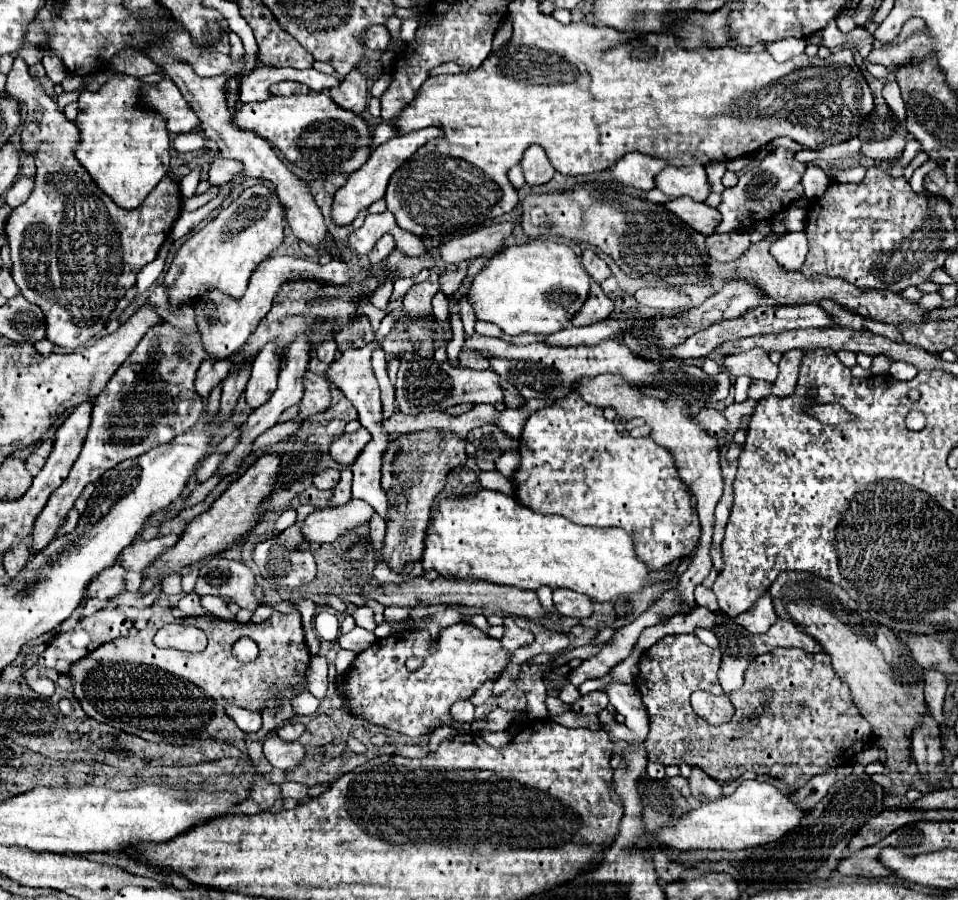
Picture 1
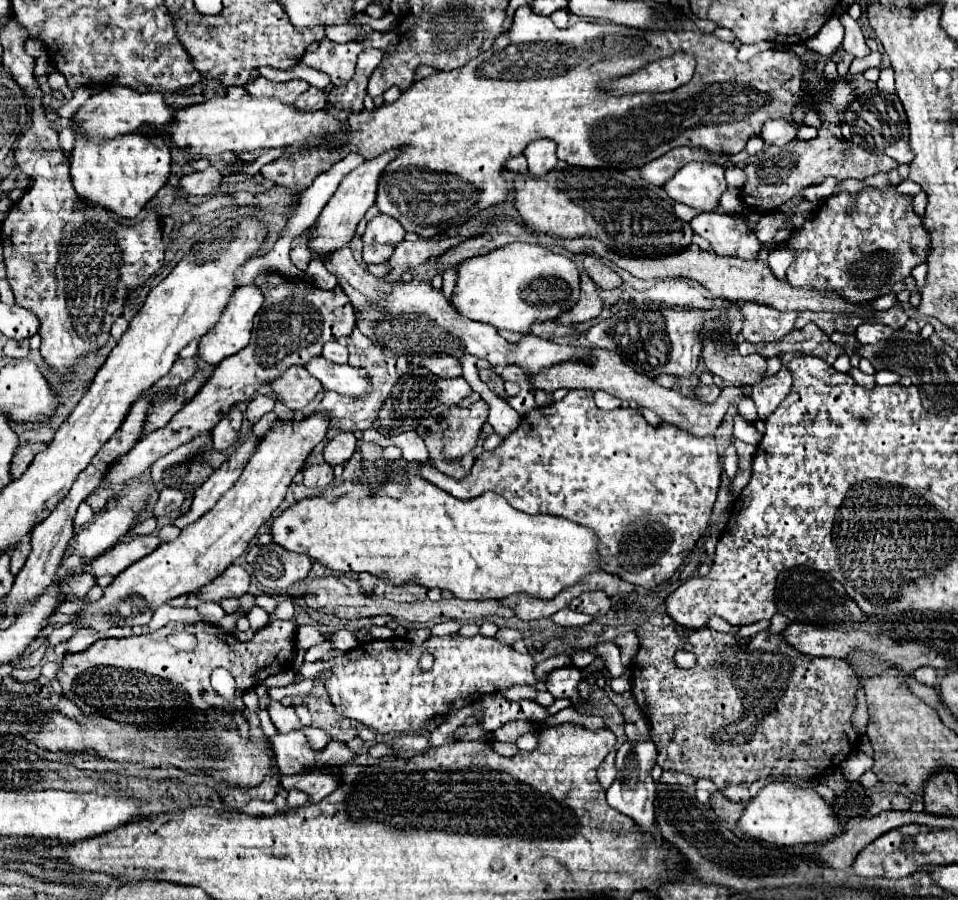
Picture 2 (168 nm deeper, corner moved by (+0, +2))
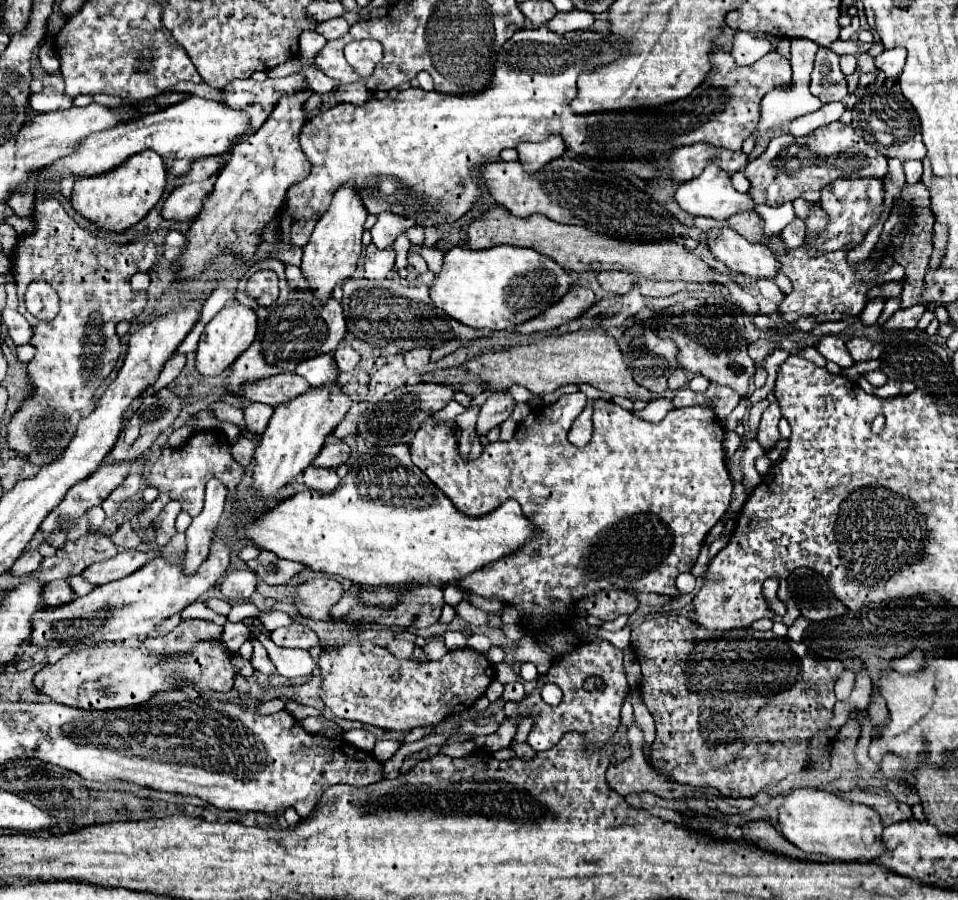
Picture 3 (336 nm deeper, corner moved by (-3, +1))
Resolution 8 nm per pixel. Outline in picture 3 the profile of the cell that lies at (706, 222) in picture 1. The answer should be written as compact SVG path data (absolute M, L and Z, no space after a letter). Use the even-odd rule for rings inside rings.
M729 226L707 230L711 254L729 270L751 278L773 278L779 272L779 262L765 242L749 242Z

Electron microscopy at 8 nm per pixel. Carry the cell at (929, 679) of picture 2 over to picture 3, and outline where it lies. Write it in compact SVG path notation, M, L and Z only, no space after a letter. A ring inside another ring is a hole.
M919 650L911 652L909 656L897 660L897 664L893 666L897 672L903 672L903 674L911 674L911 672L919 672L925 668L925 654L921 654Z

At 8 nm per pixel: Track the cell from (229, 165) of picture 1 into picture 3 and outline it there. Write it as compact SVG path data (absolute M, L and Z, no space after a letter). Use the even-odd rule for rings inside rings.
M207 178L203 182L189 182L189 184L181 184L179 188L175 188L169 198L163 204L163 216L169 220L191 220L197 216L197 212L201 212L203 208L203 200L213 192L213 178Z

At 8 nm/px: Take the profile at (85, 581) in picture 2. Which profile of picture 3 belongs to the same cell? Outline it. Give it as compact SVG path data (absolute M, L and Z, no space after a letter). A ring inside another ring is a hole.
M57 580L57 582L49 582L45 584L43 588L43 604L49 604L49 606L61 606L61 604L67 604L69 600L75 598L75 592L73 588L69 586L67 580Z

